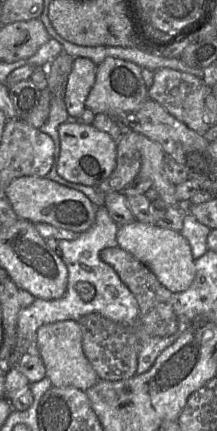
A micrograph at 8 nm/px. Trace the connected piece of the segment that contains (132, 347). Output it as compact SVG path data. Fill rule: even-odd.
M119 246L104 248L99 257L110 265L133 293L139 307L137 320L131 325L116 323L99 313L90 313L77 322L82 332L83 352L99 380L119 381L136 375L142 344L151 337L167 337L178 330L178 319L172 306L172 292L163 286L152 271Z

